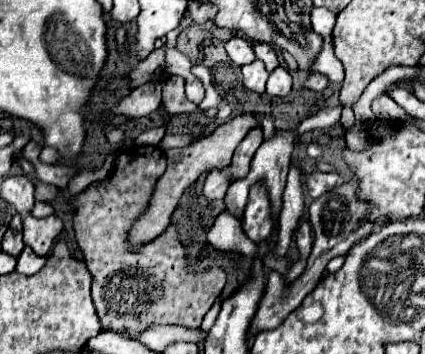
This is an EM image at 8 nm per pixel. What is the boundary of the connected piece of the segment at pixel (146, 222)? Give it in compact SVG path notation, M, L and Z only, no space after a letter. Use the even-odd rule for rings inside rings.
M243 112L239 116L233 116L229 122L217 126L209 136L203 136L203 138L197 138L193 140L189 146L185 148L177 148L177 150L167 150L165 156L167 156L167 170L165 174L159 178L157 182L157 188L153 192L153 198L151 198L151 204L149 204L149 210L135 222L135 226L131 228L129 232L129 242L133 246L139 246L143 242L149 242L153 240L155 236L161 234L161 230L165 230L165 226L169 226L171 222L171 216L179 204L179 198L183 194L183 190L187 186L191 186L201 172L207 172L207 170L213 170L213 168L223 168L231 162L231 156L235 152L235 146L247 136L247 132L257 126L257 114L255 112Z

